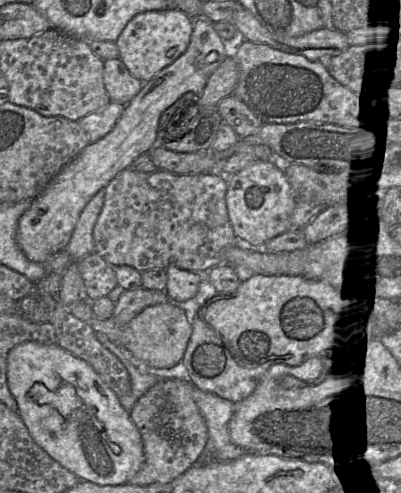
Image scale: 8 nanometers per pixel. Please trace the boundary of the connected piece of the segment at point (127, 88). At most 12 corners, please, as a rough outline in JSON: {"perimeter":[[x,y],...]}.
{"perimeter":[[120,57],[104,60],[110,100],[128,104],[141,90]]}

